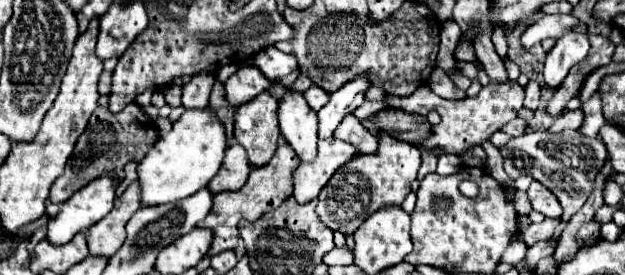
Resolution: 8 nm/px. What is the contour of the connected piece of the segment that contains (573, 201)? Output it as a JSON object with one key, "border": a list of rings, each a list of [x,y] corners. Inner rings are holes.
{"border":[[[543,130],[511,138],[509,144],[501,148],[501,156],[505,160],[505,170],[513,180],[521,174],[531,174],[537,182],[541,182],[557,196],[565,210],[563,216],[567,214],[571,218],[591,196],[595,178],[607,162],[607,148],[603,146],[601,138],[587,138],[577,130],[565,130],[561,134]]]}

